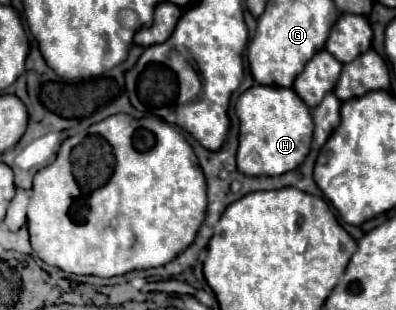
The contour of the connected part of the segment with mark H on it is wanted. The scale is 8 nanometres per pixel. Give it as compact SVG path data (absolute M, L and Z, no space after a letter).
M253 85L239 97L235 113L239 117L239 171L245 175L281 175L303 163L313 139L313 119L293 89Z

